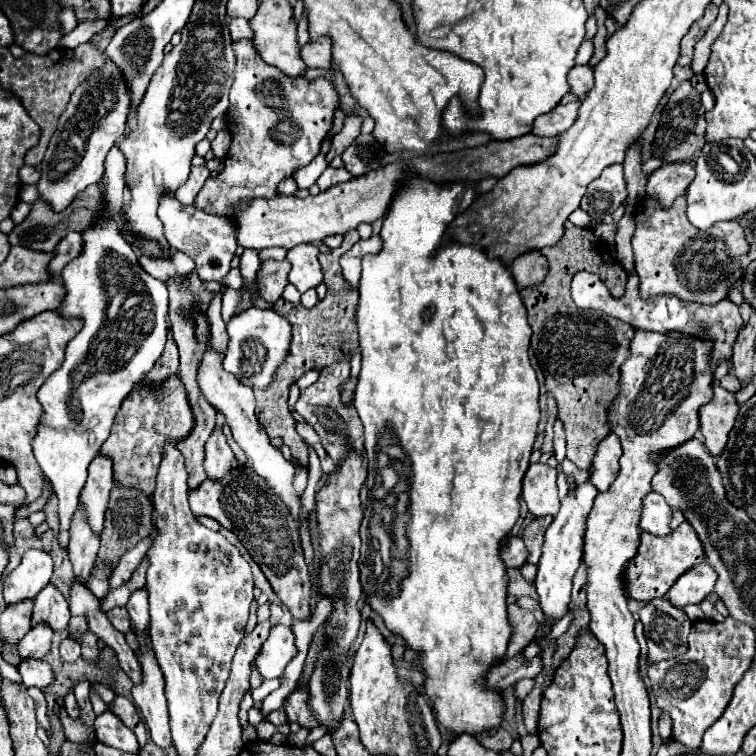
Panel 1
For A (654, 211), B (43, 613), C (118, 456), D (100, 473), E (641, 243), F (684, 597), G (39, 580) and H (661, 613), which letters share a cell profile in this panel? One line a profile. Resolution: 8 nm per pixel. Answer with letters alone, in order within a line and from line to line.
A E
B
C
D
F
G
H

